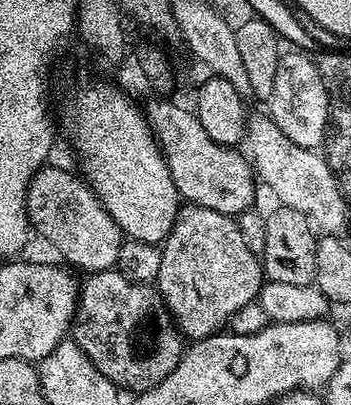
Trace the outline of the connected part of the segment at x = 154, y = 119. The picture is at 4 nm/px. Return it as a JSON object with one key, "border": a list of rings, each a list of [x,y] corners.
{"border":[[[156,99],[146,107],[146,114],[152,131],[156,134],[156,141],[160,144],[160,150],[164,152],[170,177],[181,200],[233,217],[243,215],[253,206],[256,185],[258,186],[254,178],[254,167],[245,156],[244,160],[239,155],[236,147],[223,147],[221,143],[215,143],[206,133],[206,129],[202,129],[200,118],[189,108],[187,111],[176,103]]]}

